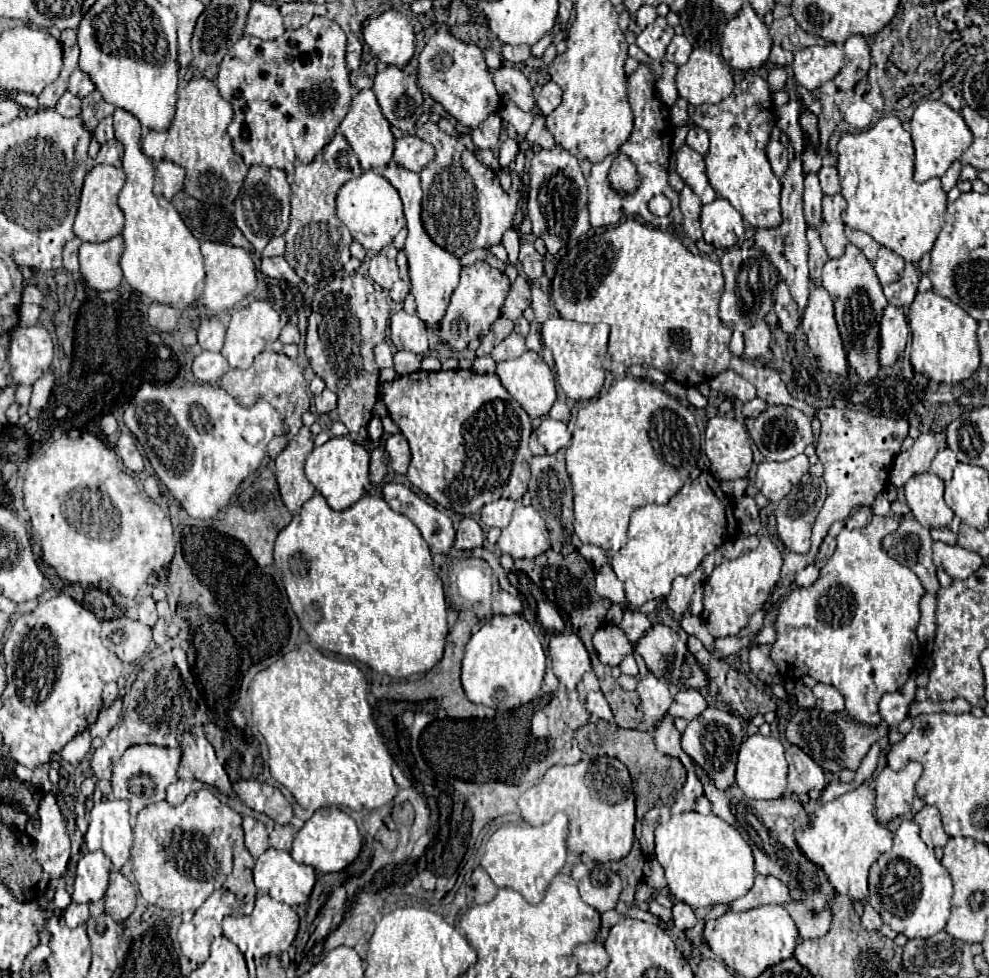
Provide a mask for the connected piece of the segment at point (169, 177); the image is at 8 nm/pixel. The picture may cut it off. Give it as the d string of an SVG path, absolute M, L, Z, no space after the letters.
M159 161L155 167L157 173L155 173L154 194L163 196L165 199L173 199L173 195L183 189L185 169L169 161Z

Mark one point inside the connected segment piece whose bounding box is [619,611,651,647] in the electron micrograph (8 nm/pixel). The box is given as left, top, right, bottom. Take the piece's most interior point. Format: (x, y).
(634, 624)

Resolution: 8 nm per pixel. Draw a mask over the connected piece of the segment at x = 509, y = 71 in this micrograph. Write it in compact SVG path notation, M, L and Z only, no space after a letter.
M501 67L493 71L493 81L495 81L497 91L505 99L511 99L521 111L531 111L535 107L531 83L527 81L527 77L521 71L513 67Z

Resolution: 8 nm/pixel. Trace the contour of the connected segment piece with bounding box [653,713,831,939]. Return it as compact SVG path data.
M665 713L663 719L659 721L659 725L655 727L653 739L661 753L679 757L685 765L691 765L697 771L697 775L705 787L705 797L713 805L713 813L717 817L721 817L723 821L727 821L731 827L735 827L741 833L741 837L749 843L749 847L753 849L755 871L761 875L775 875L791 889L791 897L797 899L799 905L783 905L783 907L793 917L793 921L799 929L799 935L803 939L823 937L829 931L829 923L831 923L831 911L827 905L827 895L831 893L831 887L827 885L823 873L805 859L805 855L799 851L799 847L793 839L793 833L797 829L805 827L809 821L809 813L801 807L801 803L791 797L779 797L773 801L753 801L753 799L747 799L745 793L737 785L729 787L727 791L717 791L713 781L709 781L709 777L681 751L681 733L675 729L673 717L669 713Z

